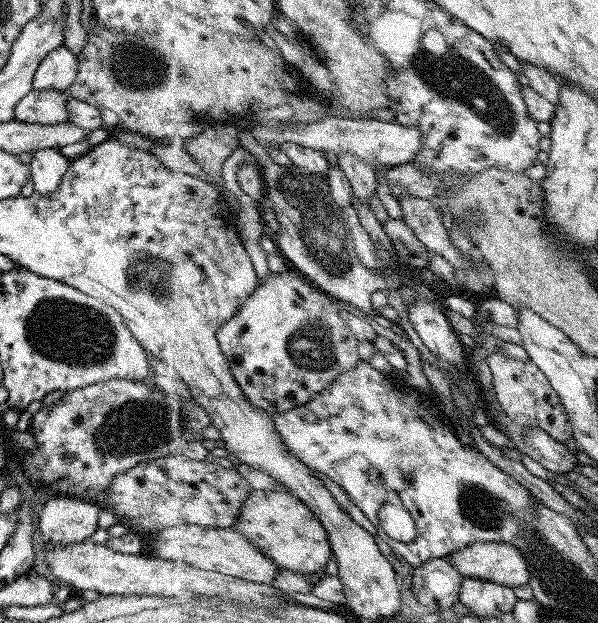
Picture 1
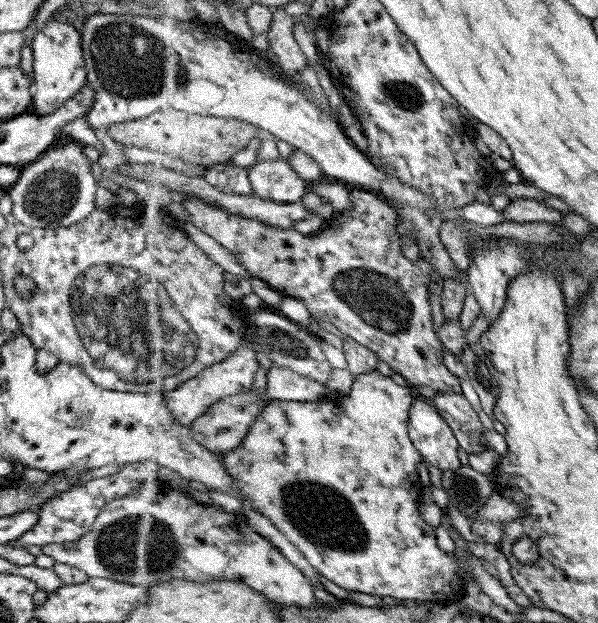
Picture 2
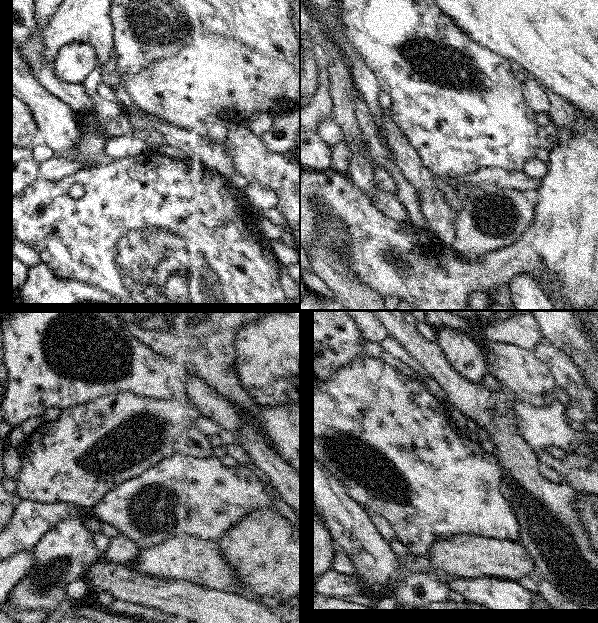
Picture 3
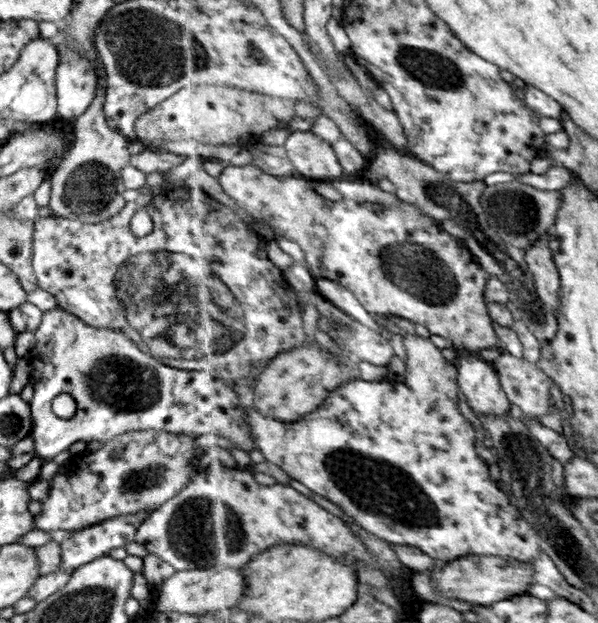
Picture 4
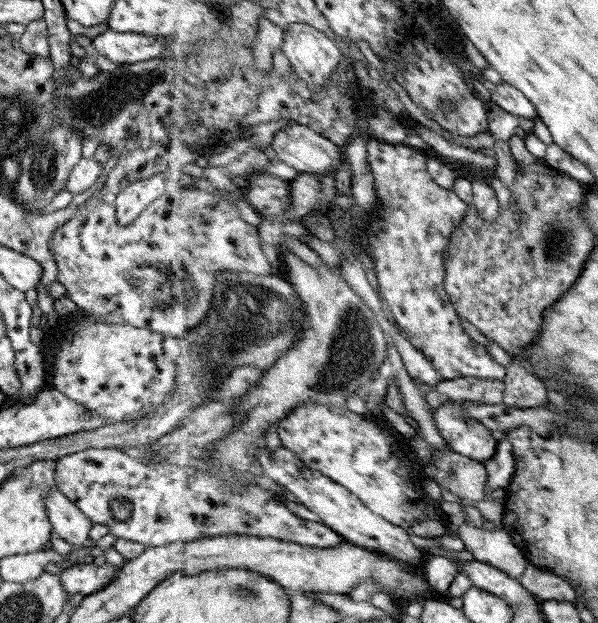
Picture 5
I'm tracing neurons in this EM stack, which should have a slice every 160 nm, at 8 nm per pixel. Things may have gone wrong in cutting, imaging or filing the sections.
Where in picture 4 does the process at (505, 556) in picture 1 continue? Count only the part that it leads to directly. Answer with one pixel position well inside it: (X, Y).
(482, 579)

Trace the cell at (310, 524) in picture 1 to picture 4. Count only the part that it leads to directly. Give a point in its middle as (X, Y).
(293, 583)

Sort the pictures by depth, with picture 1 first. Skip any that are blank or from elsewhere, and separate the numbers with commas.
1, 3, 4, 2, 5

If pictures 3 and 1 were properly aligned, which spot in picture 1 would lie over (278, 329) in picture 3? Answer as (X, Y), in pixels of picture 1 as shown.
(272, 327)

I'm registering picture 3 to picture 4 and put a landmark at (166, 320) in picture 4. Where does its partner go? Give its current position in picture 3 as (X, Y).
(155, 287)

